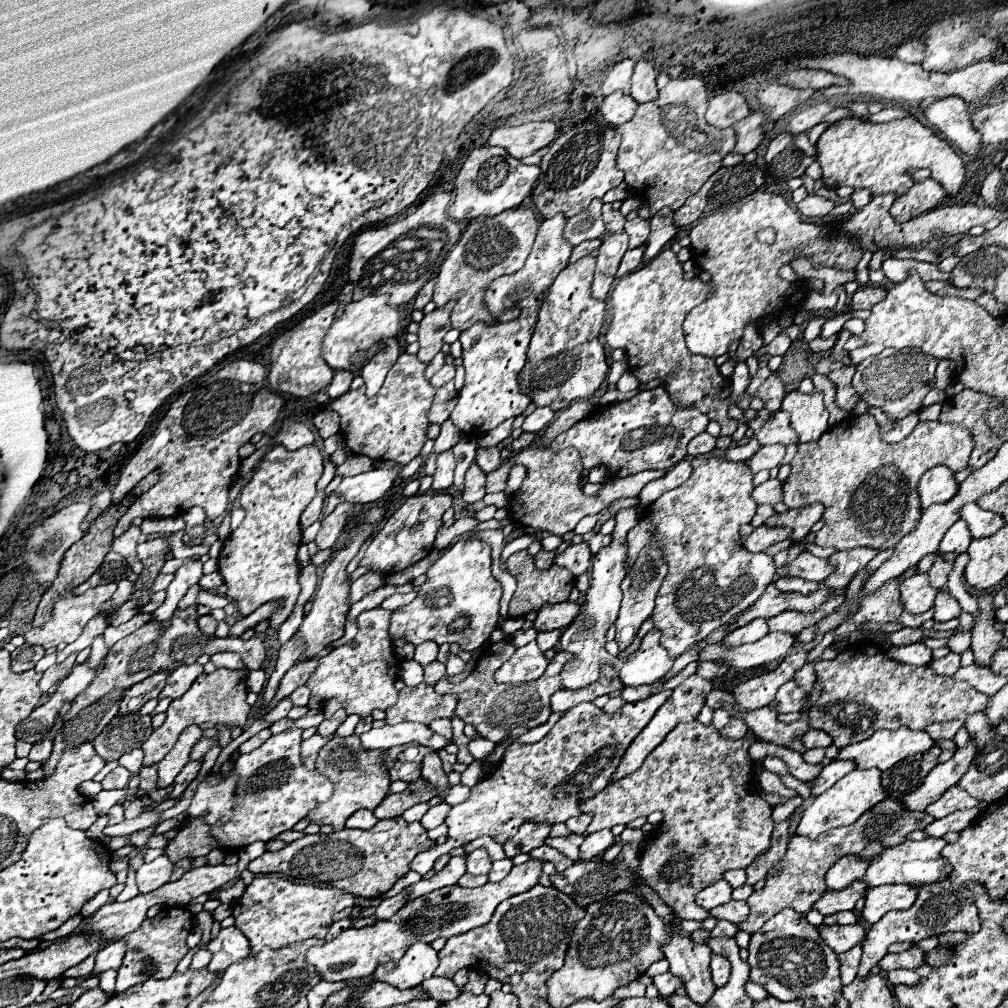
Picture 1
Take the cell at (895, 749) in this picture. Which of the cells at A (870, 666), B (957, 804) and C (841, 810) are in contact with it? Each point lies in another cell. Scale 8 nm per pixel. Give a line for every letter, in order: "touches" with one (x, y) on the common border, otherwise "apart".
A: touches (882, 729)
B: apart
C: touches (870, 767)

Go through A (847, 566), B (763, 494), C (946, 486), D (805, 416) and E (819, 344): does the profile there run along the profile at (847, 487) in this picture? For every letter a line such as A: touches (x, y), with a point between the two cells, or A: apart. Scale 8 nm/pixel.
A: touches (859, 546)
B: touches (782, 492)
C: touches (924, 473)
D: touches (816, 439)
E: apart

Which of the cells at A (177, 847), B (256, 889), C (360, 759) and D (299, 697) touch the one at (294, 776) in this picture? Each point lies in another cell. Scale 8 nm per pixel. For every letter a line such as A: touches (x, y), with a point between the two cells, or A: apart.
A: touches (212, 837)
B: apart
C: touches (325, 800)
D: apart

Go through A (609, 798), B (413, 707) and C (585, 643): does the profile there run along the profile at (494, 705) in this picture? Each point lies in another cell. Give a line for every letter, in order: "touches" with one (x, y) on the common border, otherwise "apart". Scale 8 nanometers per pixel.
A: apart
B: touches (448, 693)
C: touches (564, 665)

